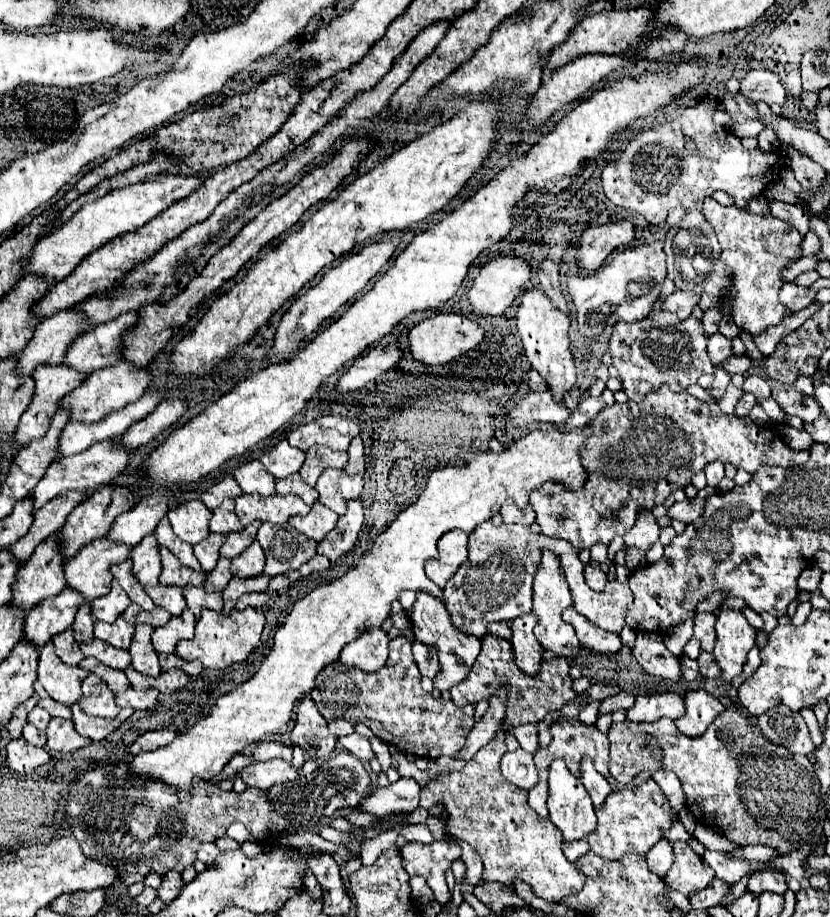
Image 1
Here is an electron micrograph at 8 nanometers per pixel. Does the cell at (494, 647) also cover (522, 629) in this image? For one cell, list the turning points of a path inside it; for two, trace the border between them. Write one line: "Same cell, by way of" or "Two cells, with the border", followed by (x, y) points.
Two cells, with the border (510, 640), (515, 653), (515, 662), (525, 674), (529, 674), (529, 676), (538, 674), (542, 661)

